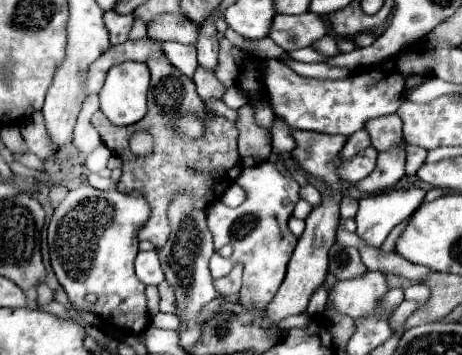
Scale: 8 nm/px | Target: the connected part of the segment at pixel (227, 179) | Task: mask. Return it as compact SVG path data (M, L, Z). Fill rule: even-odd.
M166 57L150 59L148 69L152 75L148 91L148 113L134 125L118 127L112 125L102 111L96 111L92 115L92 125L98 129L102 143L112 151L112 155L122 159L122 179L118 183L118 191L122 193L138 191L150 205L150 219L140 229L138 239L168 241L170 225L166 217L166 207L172 195L184 191L190 185L194 193L200 193L202 201L214 203L240 177L242 163L236 149L238 139L236 125L226 117L208 115L204 111L204 103L196 93L194 81L188 79L184 73L180 73L176 67L172 67L166 61ZM176 115L196 115L196 119L200 119L208 131L200 139L184 139L184 135L176 135L176 131L172 131L172 119L176 119ZM138 131L146 131L154 137L154 149L148 157L136 157L128 147L130 137Z

